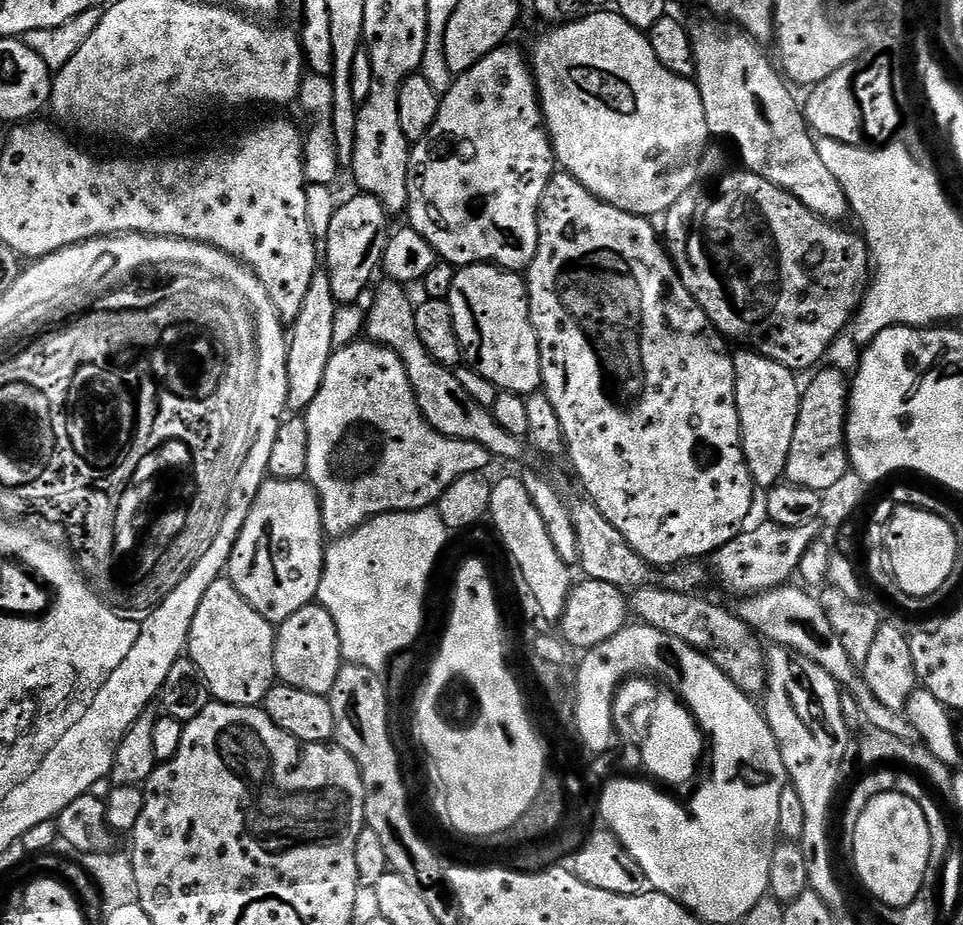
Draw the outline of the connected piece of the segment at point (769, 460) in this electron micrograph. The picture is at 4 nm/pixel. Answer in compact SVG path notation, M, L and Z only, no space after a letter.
M740 350L732 357L734 362L734 382L736 383L736 405L740 419L740 445L746 458L746 466L752 475L753 485L757 489L767 490L776 487L784 480L786 458L790 458L790 442L794 442L794 426L798 426L798 410L802 384L799 384L797 373L791 368L782 366L760 352Z

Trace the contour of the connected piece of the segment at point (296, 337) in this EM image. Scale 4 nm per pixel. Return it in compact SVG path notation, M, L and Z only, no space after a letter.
M318 270L310 282L310 290L306 290L306 298L302 298L302 310L298 310L296 319L291 321L287 333L288 361L286 376L289 378L287 407L293 413L303 413L314 400L322 384L322 374L326 374L326 366L333 354L334 314L337 310L334 292L330 290L328 273Z

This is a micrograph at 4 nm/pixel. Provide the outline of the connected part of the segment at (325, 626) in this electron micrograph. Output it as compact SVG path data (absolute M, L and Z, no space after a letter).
M313 602L290 614L276 628L276 645L274 646L274 666L276 680L281 684L289 684L298 690L306 690L310 694L327 696L332 691L342 667L340 655L340 639L338 626L334 626L334 618L319 602Z

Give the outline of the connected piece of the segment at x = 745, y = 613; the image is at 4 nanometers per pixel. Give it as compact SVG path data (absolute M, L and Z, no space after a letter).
M803 587L770 588L765 592L756 592L753 596L743 597L739 601L738 615L747 628L751 628L757 637L763 638L769 645L789 648L822 666L830 678L834 678L841 689L846 690L856 699L862 715L868 719L867 723L878 730L886 730L886 734L894 734L903 740L915 741L916 731L910 726L910 722L899 712L886 710L874 694L870 694L870 686L866 686L863 675L858 671L857 665L850 662L838 634L830 626L826 614L822 611L819 599L811 591Z

